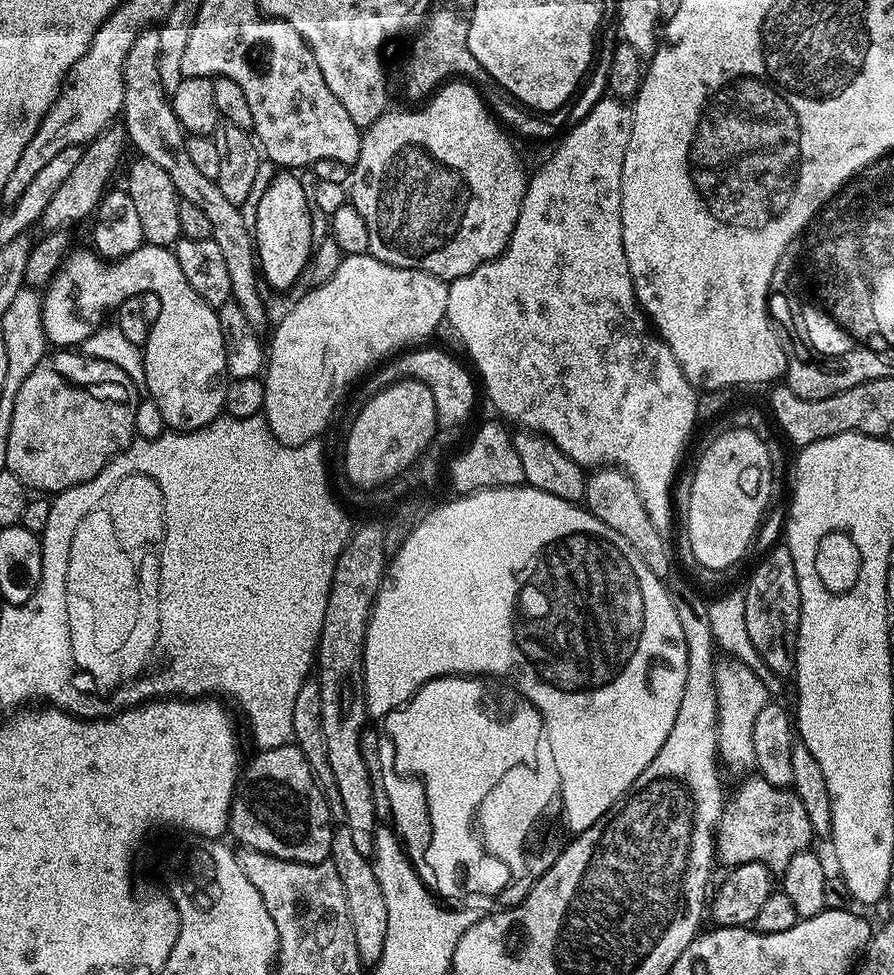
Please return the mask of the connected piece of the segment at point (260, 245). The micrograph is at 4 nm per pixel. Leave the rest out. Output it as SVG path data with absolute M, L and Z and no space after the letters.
M284 170L268 184L268 189L256 204L256 224L254 220L254 243L258 272L272 288L288 288L299 281L302 270L312 253L312 214L310 192L304 189L299 175Z

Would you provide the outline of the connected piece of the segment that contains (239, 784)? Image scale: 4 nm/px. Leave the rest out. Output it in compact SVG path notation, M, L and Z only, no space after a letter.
M289 742L278 746L277 748L265 748L255 753L257 756L252 761L243 765L242 771L236 782L236 789L232 791L232 805L228 811L228 827L231 835L236 835L237 845L253 848L259 852L265 852L271 856L277 856L283 860L296 860L300 864L323 864L329 859L332 851L332 834L334 824L331 824L332 812L328 809L328 804L324 801L324 792L316 785L317 773L310 766L310 762L306 762L306 758L302 754L302 750L294 742Z

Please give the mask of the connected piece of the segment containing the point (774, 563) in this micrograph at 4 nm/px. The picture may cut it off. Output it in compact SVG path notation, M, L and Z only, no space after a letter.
M786 546L772 548L760 560L760 565L752 572L748 580L748 588L743 589L745 598L746 631L753 643L754 650L764 661L765 669L776 676L791 677L794 672L794 649L796 647L796 631L800 621L800 591L798 590L798 574L794 570L794 558Z

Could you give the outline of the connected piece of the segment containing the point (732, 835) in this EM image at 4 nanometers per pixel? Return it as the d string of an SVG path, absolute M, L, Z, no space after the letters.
M748 774L741 780L744 781L733 792L730 792L730 795L724 801L724 810L719 814L714 833L715 855L719 859L721 856L728 863L728 866L758 862L765 864L769 872L773 874L783 873L785 866L790 862L790 858L794 854L807 849L811 845L808 843L814 840L810 818L806 818L806 810L795 792L788 788L774 786L770 782L766 782L766 778L759 774Z

